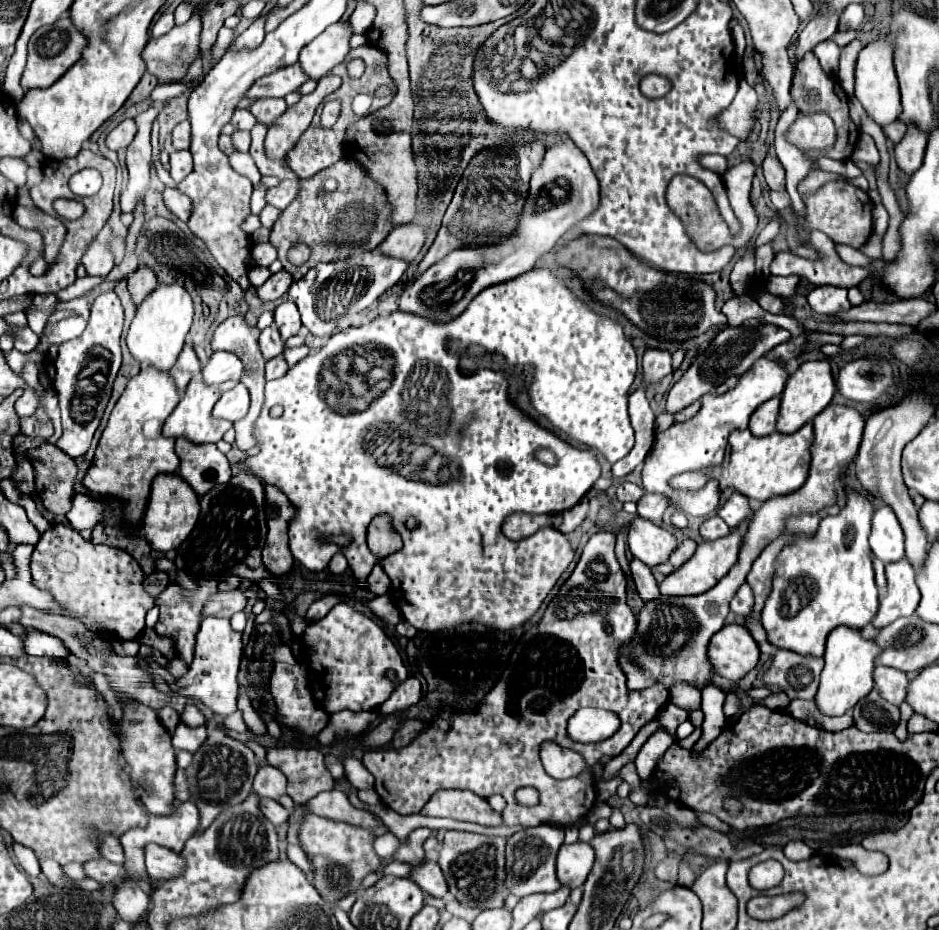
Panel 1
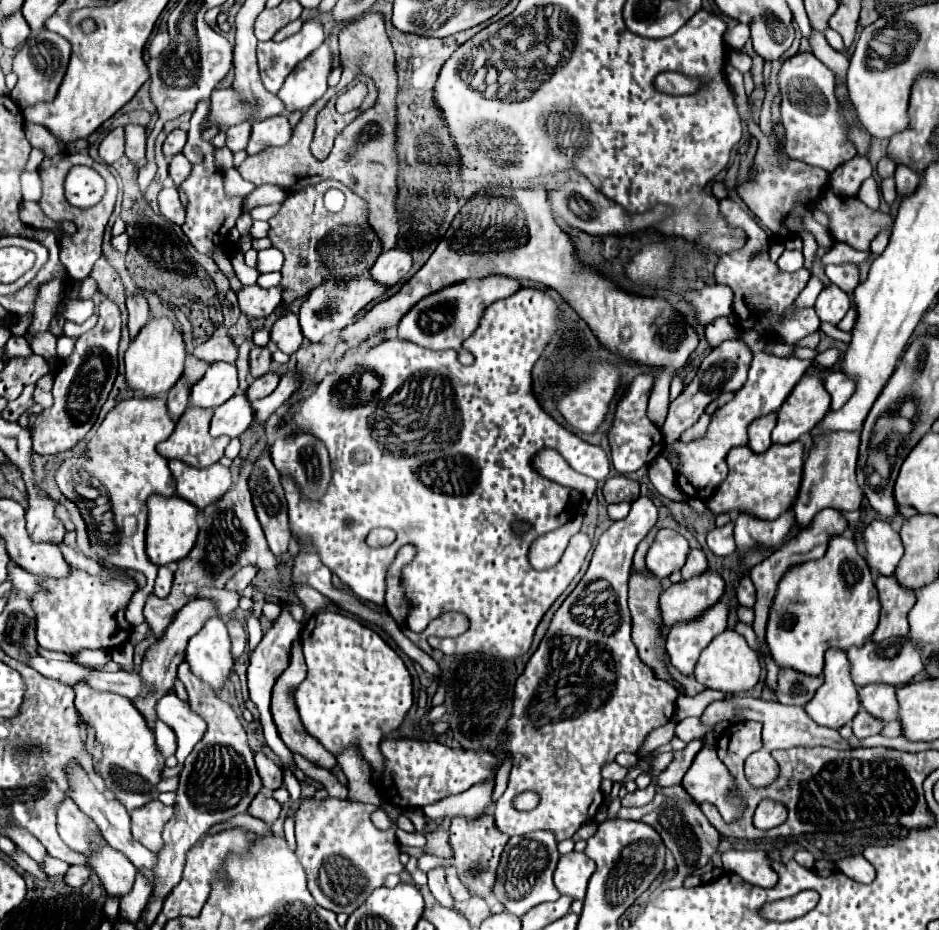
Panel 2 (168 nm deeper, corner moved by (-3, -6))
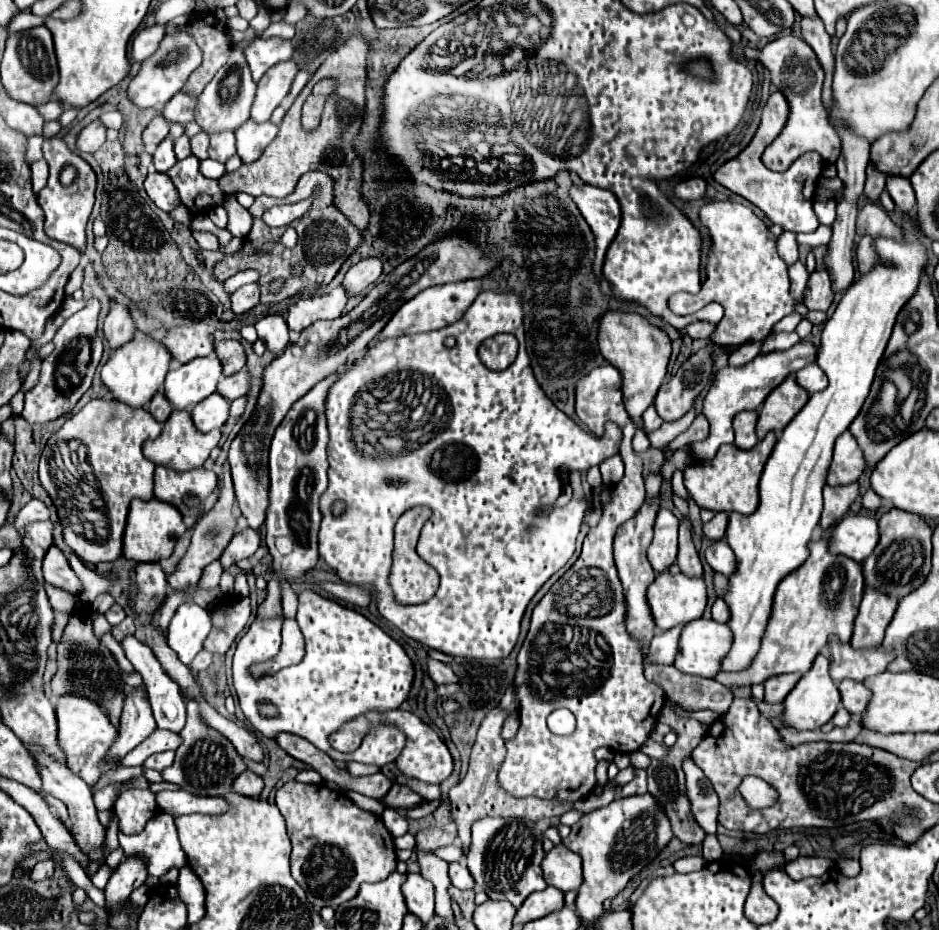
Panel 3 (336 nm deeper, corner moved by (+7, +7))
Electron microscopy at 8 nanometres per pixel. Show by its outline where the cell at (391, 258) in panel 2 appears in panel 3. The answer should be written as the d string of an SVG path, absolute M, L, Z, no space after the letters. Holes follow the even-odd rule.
M368 257L362 259L358 265L350 267L350 271L344 277L344 287L350 295L360 293L362 289L374 285L378 281L378 277L382 275L382 259L380 257Z

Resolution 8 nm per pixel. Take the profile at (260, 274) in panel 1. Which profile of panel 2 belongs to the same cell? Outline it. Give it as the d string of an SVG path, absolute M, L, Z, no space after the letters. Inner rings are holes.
M241 251L234 253L230 257L230 261L236 276L238 276L238 280L240 280L242 284L256 284L256 280L258 280L258 272L252 270L250 266L246 266L244 254Z

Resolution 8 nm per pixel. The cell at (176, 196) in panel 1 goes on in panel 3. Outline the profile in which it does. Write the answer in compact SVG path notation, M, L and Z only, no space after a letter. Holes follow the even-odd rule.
M160 171L148 173L144 181L144 189L148 197L156 203L156 207L166 213L178 203L178 191L174 183L170 183L170 177L166 173L160 173Z

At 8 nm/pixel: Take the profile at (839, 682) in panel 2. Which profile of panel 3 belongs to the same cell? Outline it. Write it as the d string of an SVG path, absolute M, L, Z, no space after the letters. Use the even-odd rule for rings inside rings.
M818 655L810 667L808 673L802 675L802 679L798 681L798 685L788 693L788 697L784 699L784 717L782 721L788 725L788 727L794 727L798 731L812 731L812 729L818 729L822 727L824 723L828 723L836 709L840 707L840 691L838 691L838 685L834 685L834 679L830 677L828 673L830 669L830 659L826 655Z

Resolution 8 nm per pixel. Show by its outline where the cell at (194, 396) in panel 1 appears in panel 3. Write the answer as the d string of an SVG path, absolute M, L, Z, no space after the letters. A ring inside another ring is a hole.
M174 409L162 427L162 433L156 439L144 443L144 455L156 465L166 465L176 471L190 471L204 465L204 461L210 457L210 451L218 445L218 441L220 441L220 429L214 429L210 433L200 433L192 423L190 411Z

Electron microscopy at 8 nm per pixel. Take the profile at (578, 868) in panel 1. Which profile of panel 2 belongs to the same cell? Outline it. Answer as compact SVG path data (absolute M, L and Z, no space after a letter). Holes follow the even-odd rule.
M570 852L562 856L554 872L554 884L558 892L572 896L572 900L584 900L586 886L594 874L594 868L596 864L584 856L584 852Z

